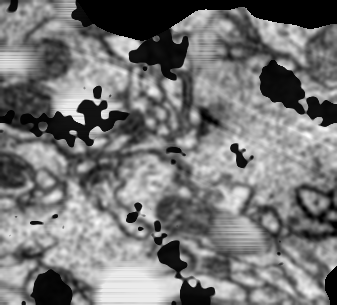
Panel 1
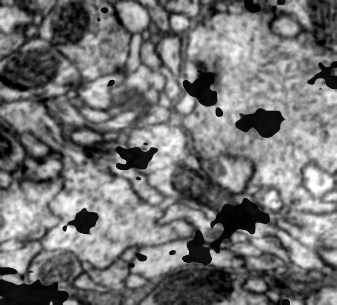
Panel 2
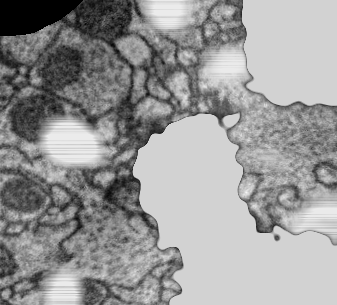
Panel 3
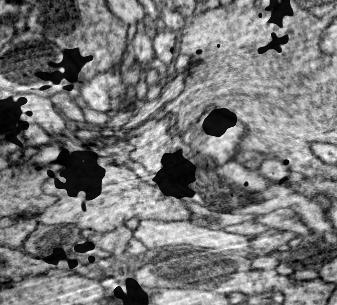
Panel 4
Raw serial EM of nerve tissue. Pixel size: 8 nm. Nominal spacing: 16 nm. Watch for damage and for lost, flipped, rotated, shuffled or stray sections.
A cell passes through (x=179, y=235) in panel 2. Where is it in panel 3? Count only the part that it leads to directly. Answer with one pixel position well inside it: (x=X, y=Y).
(x=121, y=248)

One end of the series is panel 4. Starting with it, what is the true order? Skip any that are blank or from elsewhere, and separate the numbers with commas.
4, 1, 2, 3

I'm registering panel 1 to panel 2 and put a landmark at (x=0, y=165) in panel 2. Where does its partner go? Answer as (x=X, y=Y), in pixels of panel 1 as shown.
(x=7, y=194)

